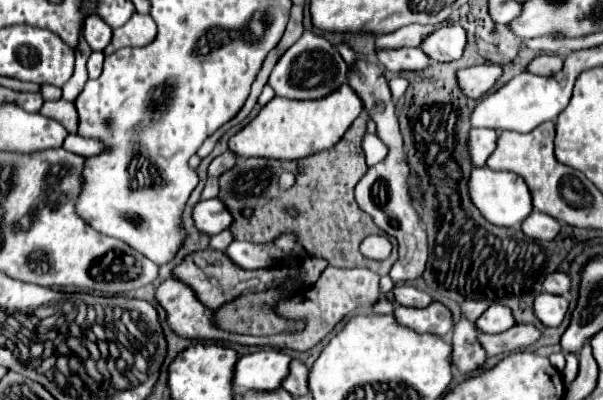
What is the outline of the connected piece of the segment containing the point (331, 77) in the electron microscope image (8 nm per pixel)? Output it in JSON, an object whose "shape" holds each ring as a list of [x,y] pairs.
{"shape":[[[306,30],[300,36],[300,40],[296,40],[296,44],[292,44],[278,60],[276,68],[270,74],[268,84],[274,88],[276,96],[294,98],[294,100],[314,100],[340,88],[346,82],[344,80],[346,70],[348,66],[342,60],[342,56],[336,52],[336,48],[324,36]]]}

